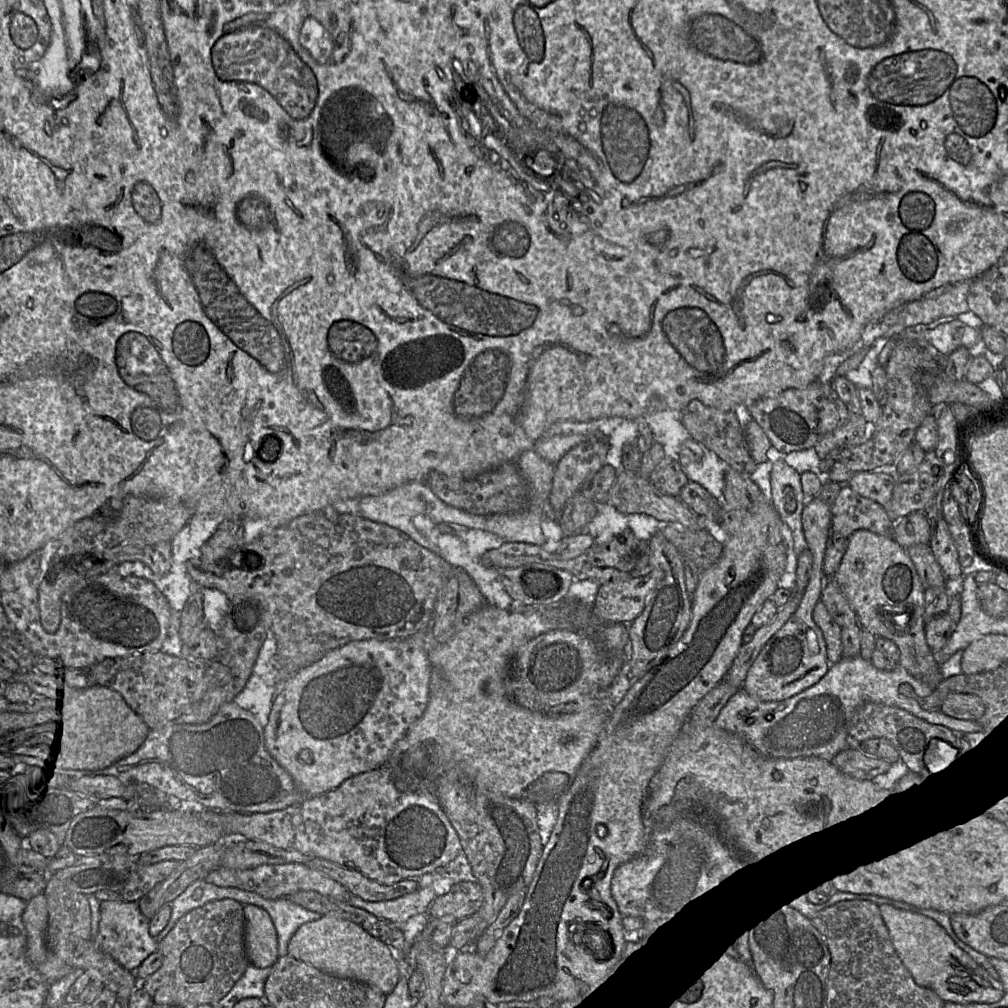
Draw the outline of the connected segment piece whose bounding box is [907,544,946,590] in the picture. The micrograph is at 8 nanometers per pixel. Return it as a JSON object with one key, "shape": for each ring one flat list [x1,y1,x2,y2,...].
{"shape":[[919,544,907,549,920,581,925,588,940,587,946,584,946,577,936,561,929,544]]}

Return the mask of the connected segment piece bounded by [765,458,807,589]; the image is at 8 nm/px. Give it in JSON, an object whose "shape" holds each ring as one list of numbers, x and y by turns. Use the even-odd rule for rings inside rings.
{"shape":[[779,458,772,463,769,494,765,498,772,504,792,537,790,561,787,571,782,575,778,588,794,589,794,573,798,556,807,548,802,529,801,514,807,502,802,485,801,474]]}

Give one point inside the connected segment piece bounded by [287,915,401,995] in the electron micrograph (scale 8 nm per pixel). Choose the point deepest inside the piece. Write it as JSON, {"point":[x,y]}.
{"point":[338,947]}

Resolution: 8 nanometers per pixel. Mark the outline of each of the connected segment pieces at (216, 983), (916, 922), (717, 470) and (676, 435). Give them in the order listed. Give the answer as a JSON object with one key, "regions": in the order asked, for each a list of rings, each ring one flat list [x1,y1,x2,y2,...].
{"regions":[[[234,899,216,900,190,911,159,942,163,964,151,976,140,981,140,987,151,996,154,1004,198,1006,217,1003,230,992,250,965,244,947,244,934,244,905]],[[889,904,879,908,896,953,917,985,933,990,945,1002,957,1004,992,1004,1002,999,1002,983,959,948,934,919]],[[702,445,703,456,700,461,683,466,688,481,700,484,717,500,722,498,725,471,728,465,716,453]],[[670,409,647,412,640,420,651,428,653,440,662,445,665,458,678,460,681,445,691,438,681,422,681,412]]]}

